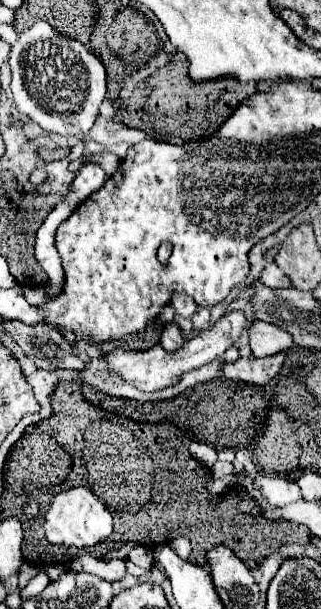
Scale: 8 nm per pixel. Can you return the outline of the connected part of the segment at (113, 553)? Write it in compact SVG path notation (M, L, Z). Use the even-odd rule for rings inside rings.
M127 542L120 549L113 549L107 552L107 554L102 557L102 560L107 562L111 559L124 559L133 548L138 547L140 545L140 543Z

